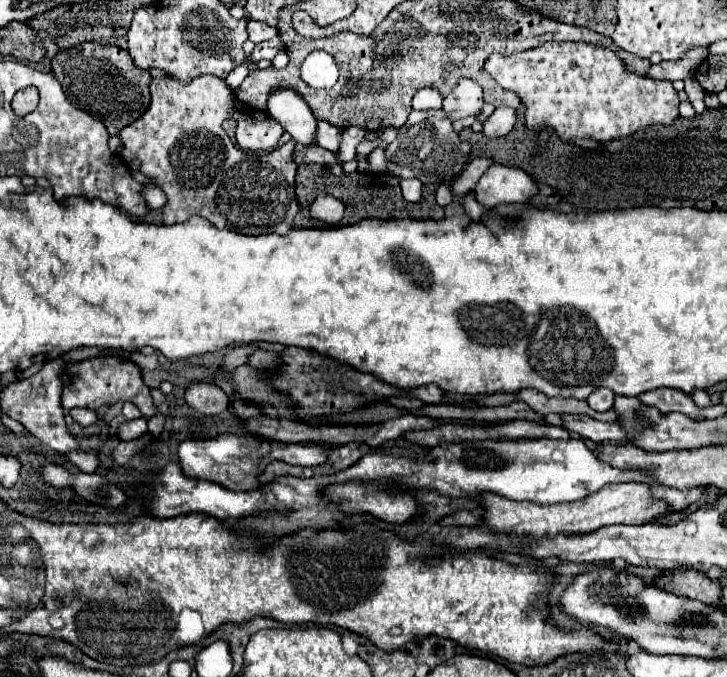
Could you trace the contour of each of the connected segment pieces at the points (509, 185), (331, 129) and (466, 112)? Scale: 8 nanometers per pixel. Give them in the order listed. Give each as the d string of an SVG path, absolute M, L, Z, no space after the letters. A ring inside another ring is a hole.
M491 164L475 188L477 200L487 208L497 204L525 204L535 194L537 184L523 170L503 164Z
M319 120L317 124L317 136L315 136L315 144L335 152L339 148L339 140L341 140L341 130L337 126L331 126L329 122Z
M461 78L451 94L443 100L443 110L451 120L475 116L483 106L481 86L471 78Z

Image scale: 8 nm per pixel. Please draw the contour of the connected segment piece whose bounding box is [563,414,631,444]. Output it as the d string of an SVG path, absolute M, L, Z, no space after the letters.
M565 414L563 422L565 422L563 428L577 432L579 436L589 438L589 440L599 442L599 444L605 444L605 442L623 444L623 442L631 440L627 436L627 432L621 430L619 422L599 422L599 420L593 420L589 416L573 416L573 414Z

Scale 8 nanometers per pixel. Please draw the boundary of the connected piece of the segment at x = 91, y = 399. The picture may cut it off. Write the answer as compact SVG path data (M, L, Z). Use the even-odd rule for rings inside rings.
M97 356L97 358L83 360L83 362L63 364L59 376L63 384L63 408L65 410L71 410L71 408L97 410L103 404L111 406L117 402L133 402L141 410L143 418L151 418L157 414L151 392L141 378L141 370L131 360L117 358L117 356Z

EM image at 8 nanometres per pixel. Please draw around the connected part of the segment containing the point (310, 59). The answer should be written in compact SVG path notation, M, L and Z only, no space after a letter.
M313 50L301 64L301 80L311 88L333 88L339 70L333 60L323 50Z

